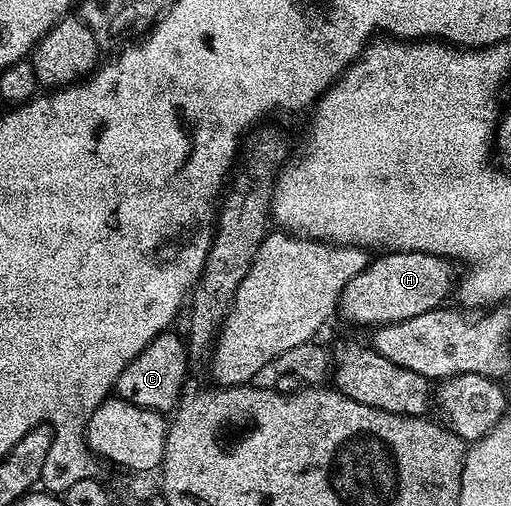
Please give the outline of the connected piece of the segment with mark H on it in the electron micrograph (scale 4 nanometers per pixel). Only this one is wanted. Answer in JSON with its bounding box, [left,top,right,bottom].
[337,250,456,328]

